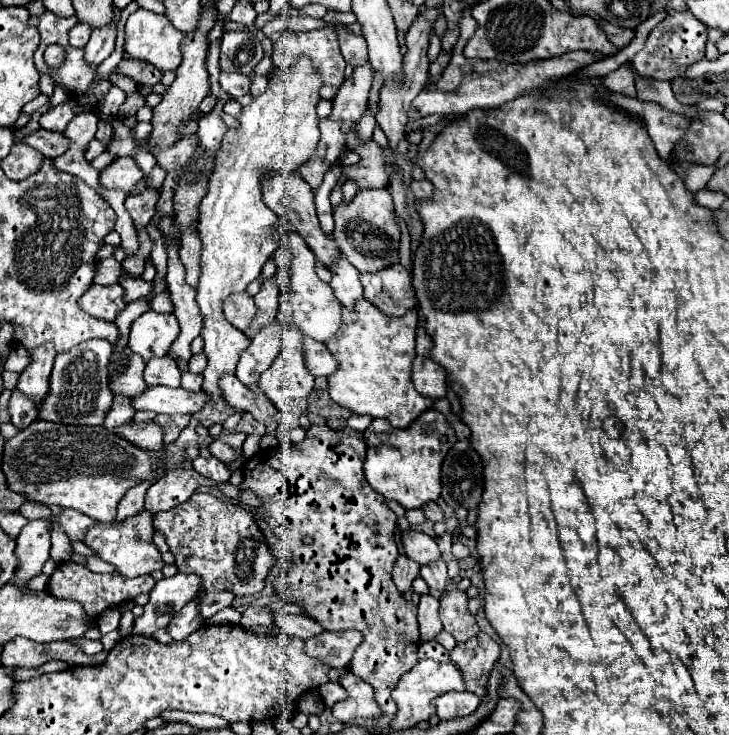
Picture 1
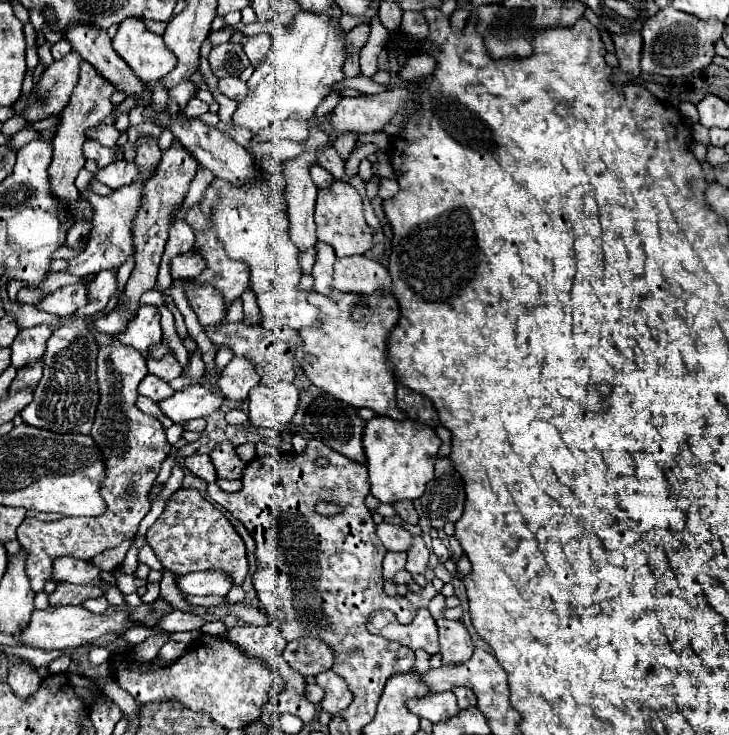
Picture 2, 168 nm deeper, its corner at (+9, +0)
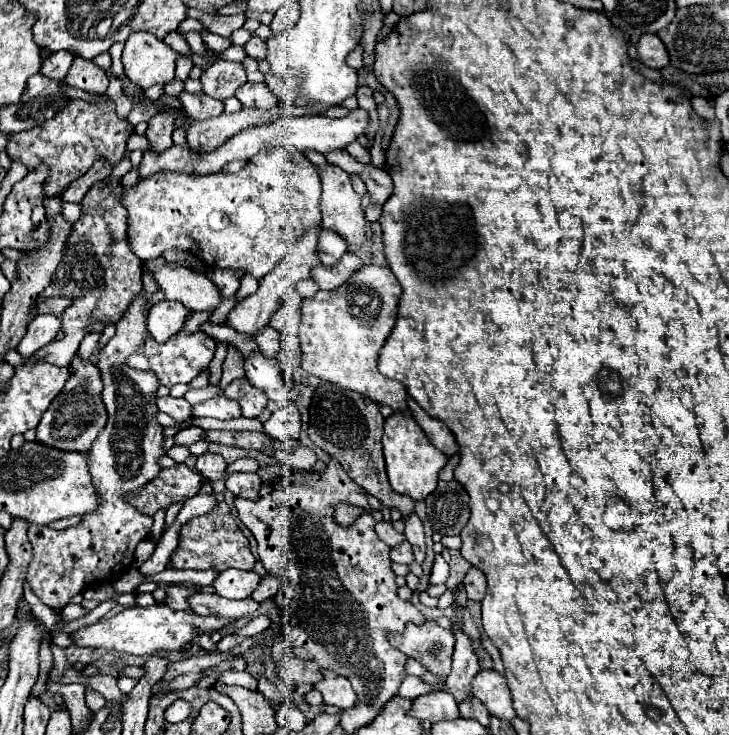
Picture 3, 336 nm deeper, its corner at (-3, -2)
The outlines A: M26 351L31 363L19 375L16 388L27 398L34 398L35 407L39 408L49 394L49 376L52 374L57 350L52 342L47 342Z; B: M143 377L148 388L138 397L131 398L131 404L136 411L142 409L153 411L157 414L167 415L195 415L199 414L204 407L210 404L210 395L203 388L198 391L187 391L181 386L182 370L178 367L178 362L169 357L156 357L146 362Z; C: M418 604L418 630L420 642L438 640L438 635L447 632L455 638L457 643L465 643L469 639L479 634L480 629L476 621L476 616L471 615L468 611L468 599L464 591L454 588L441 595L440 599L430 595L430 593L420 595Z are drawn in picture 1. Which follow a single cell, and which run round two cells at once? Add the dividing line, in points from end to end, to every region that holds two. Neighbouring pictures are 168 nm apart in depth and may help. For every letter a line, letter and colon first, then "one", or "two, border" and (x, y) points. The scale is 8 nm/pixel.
A: one
B: two, border (179, 386), (152, 385), (148, 387)
C: two, border (439, 599), (437, 611), (444, 631)

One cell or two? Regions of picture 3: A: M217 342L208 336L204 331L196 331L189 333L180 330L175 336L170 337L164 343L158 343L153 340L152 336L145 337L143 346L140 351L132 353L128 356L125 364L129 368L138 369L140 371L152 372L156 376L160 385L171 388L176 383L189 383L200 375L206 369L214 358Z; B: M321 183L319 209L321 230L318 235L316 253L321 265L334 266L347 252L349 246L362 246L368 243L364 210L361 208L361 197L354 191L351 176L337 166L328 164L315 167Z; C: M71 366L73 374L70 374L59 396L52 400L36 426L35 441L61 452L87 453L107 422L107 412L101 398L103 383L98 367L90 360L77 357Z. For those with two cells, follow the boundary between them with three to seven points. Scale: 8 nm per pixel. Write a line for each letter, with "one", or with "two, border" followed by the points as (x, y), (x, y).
A: one
B: two, border (321, 228), (335, 230), (348, 246)
C: one

